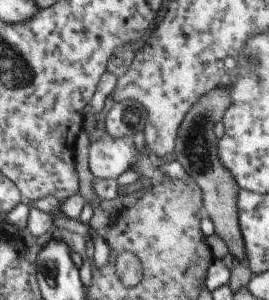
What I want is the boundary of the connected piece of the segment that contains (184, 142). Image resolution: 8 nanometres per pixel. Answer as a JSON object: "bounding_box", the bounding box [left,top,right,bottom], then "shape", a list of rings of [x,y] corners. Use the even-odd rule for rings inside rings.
{"bounding_box":[174,86,246,260],"shape":[[[221,86],[202,96],[188,112],[185,120],[180,124],[174,146],[176,160],[186,169],[191,180],[200,188],[203,206],[212,219],[215,234],[220,236],[229,253],[242,260],[246,250],[242,232],[238,224],[238,192],[241,188],[218,160],[218,139],[214,133],[214,126],[222,121],[226,108],[230,106],[230,94]]]}

